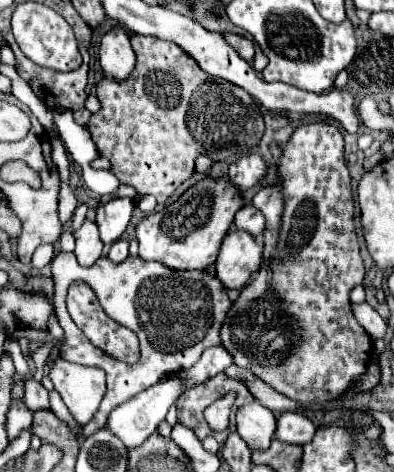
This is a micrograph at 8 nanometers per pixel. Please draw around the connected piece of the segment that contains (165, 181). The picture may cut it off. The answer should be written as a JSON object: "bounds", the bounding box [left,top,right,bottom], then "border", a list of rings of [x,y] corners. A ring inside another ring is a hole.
{"bounds":[87,35,263,203],"border":[[[133,35],[131,45],[137,55],[137,63],[133,73],[125,81],[115,81],[111,77],[103,77],[95,93],[101,101],[101,109],[91,115],[87,129],[99,149],[99,155],[111,161],[111,173],[127,185],[133,185],[139,195],[153,195],[157,203],[163,203],[183,181],[193,175],[195,157],[209,155],[215,161],[219,159],[235,159],[243,155],[251,145],[263,137],[263,117],[259,105],[251,105],[251,95],[233,83],[223,79],[213,79],[205,75],[197,63],[175,43]],[[251,107],[255,107],[255,139],[253,139],[253,115]]]}

